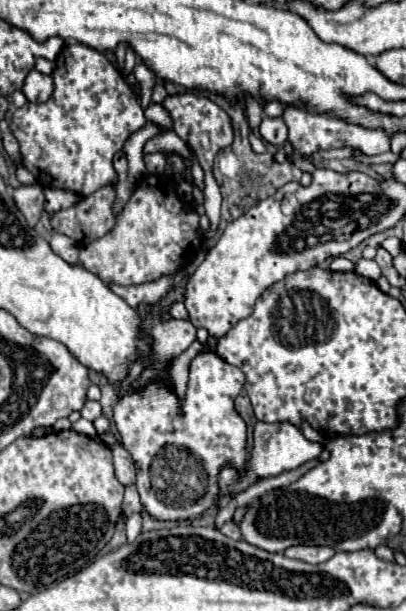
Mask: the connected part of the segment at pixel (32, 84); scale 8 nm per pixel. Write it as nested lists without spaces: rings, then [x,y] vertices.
[[[31,69],[29,77],[25,77],[25,85],[21,87],[21,91],[23,91],[23,95],[27,97],[29,103],[47,101],[53,93],[53,79]]]

